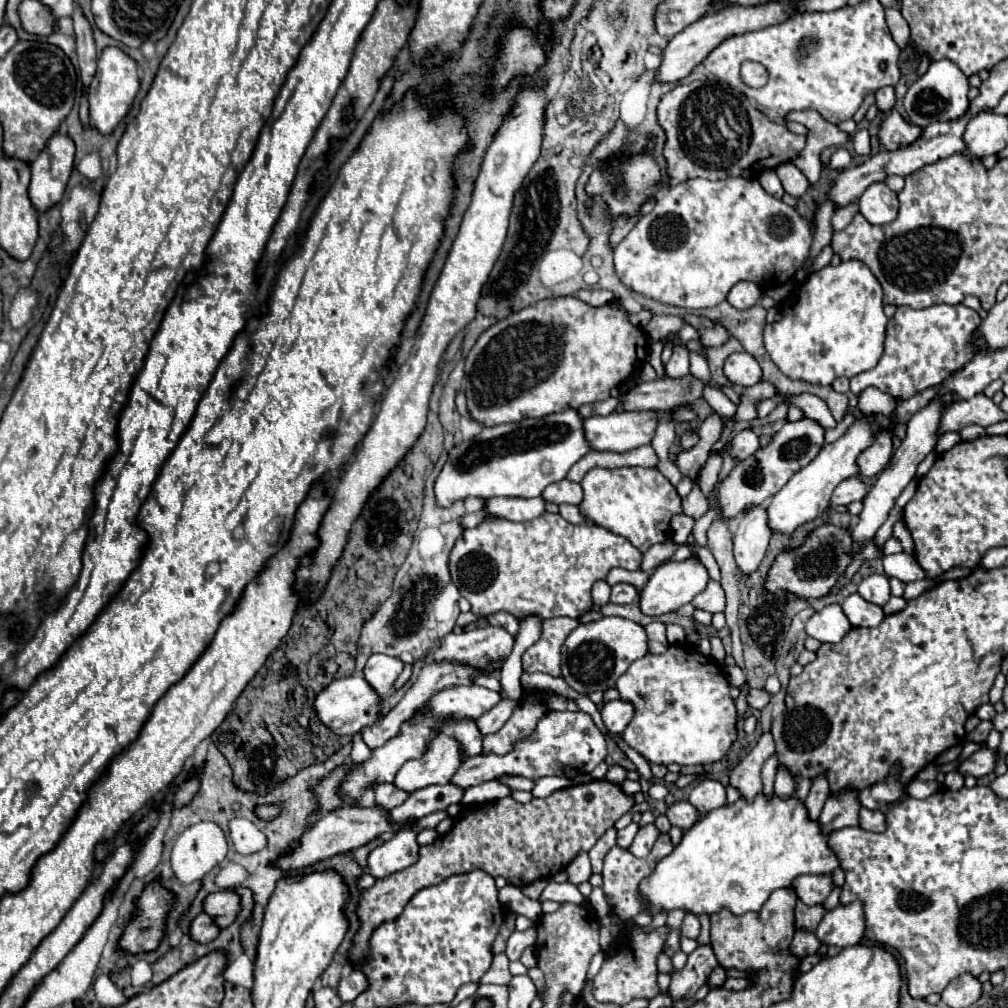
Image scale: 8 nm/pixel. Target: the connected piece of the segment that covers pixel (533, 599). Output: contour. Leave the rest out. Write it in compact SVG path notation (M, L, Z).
M545 512L541 514L539 518L533 518L533 520L527 520L527 522L511 522L511 520L505 520L505 518L497 518L497 516L487 516L477 528L469 528L461 534L461 538L455 542L453 550L451 550L451 556L449 556L449 570L451 570L451 578L453 578L453 584L459 588L461 596L467 598L471 602L471 610L475 614L493 614L493 612L499 612L499 610L505 610L505 612L511 612L515 614L515 618L521 618L529 612L535 612L539 614L541 618L553 618L553 616L569 616L569 618L581 618L591 606L591 586L593 582L597 580L605 580L607 572L615 566L619 568L625 568L625 570L639 570L639 564L641 564L641 558L643 554L623 536L619 534L613 534L593 522L585 522L585 524L571 524L567 520L561 518L561 514L551 514L551 512Z

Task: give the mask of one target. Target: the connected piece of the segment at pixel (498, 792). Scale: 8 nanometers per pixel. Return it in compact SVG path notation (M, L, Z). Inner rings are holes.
M491 780L491 782L483 782L483 784L467 788L465 798L461 802L465 802L469 806L469 804L483 804L483 802L499 800L505 796L511 796L511 788L499 780Z

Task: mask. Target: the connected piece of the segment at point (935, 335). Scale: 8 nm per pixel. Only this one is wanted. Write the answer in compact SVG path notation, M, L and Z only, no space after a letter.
M939 304L925 310L897 306L895 316L887 324L885 350L881 360L873 370L851 378L851 392L859 394L867 386L875 386L897 400L909 400L917 392L941 384L953 370L963 368L965 362L975 356L975 346L983 344L979 338L973 340L971 336L977 330L979 322L979 314L963 304Z

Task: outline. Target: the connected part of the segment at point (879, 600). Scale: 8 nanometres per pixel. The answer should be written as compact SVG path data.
M871 574L859 584L859 594L867 598L869 602L875 602L877 606L885 606L887 600L891 598L891 588L889 588L889 578L881 574Z

